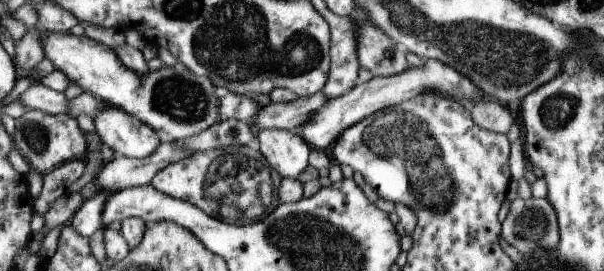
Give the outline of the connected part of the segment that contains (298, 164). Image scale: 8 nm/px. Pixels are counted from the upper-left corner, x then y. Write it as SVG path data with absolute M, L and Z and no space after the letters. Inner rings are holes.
M262 128L258 132L256 145L268 164L280 173L281 178L298 179L300 172L308 168L312 149L299 134L278 128Z

